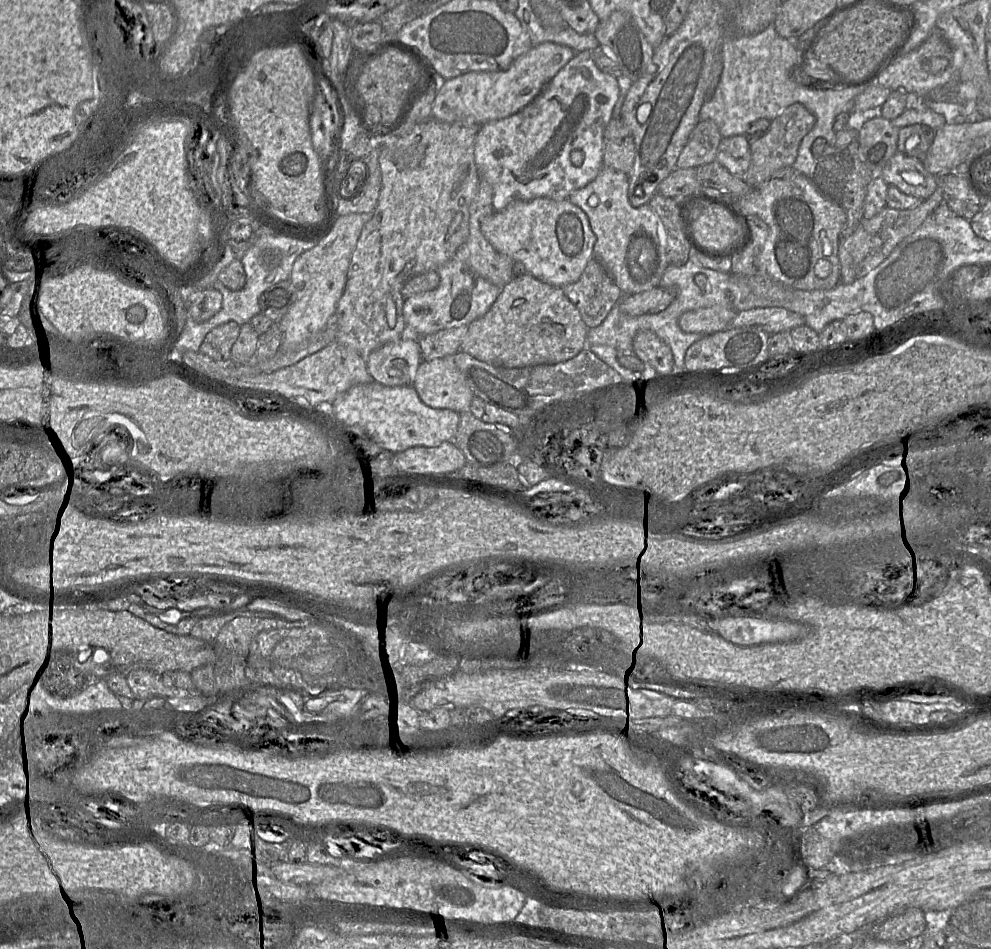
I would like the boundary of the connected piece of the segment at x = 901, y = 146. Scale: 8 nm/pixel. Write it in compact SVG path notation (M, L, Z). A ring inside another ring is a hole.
M909 125L899 129L898 151L923 159L935 137L936 130L926 125Z

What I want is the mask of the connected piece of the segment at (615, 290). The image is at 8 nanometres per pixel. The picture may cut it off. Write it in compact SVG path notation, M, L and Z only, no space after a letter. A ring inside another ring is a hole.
M594 257L587 262L576 282L561 289L577 307L588 328L600 325L623 296L621 289Z

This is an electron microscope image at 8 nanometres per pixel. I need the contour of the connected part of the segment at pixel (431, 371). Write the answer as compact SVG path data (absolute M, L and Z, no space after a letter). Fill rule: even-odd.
M453 355L423 360L411 385L419 398L432 408L469 411L474 394L457 368Z

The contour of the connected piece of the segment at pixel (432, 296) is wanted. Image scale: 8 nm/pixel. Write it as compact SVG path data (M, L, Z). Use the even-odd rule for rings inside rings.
M451 258L438 269L439 284L424 293L409 296L403 304L406 325L412 328L418 339L421 335L431 334L443 329L467 326L473 320L483 316L497 299L501 287L473 273L462 261Z

